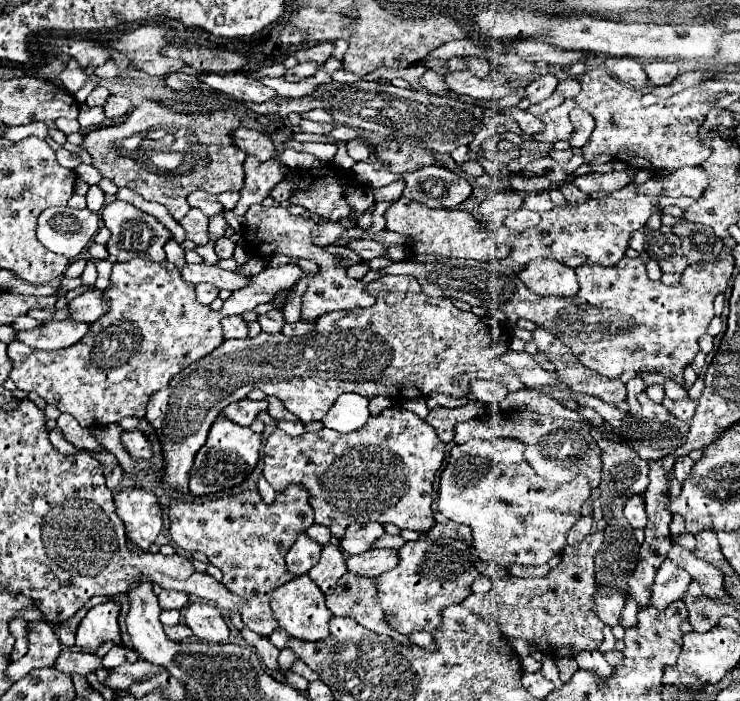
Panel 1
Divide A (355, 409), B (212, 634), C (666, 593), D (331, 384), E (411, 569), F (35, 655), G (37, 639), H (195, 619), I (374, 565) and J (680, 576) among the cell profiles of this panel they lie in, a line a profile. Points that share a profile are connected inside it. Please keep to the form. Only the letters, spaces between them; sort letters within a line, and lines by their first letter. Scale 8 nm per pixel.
A
B H
C J
D
E
F G
I

